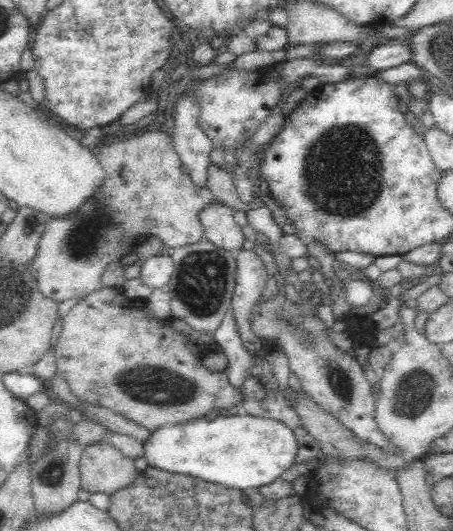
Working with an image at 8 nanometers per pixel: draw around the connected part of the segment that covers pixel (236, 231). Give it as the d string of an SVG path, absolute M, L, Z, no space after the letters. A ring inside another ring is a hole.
M214 201L198 213L204 239L220 249L238 253L244 243L244 234L234 221L235 212L228 206Z

